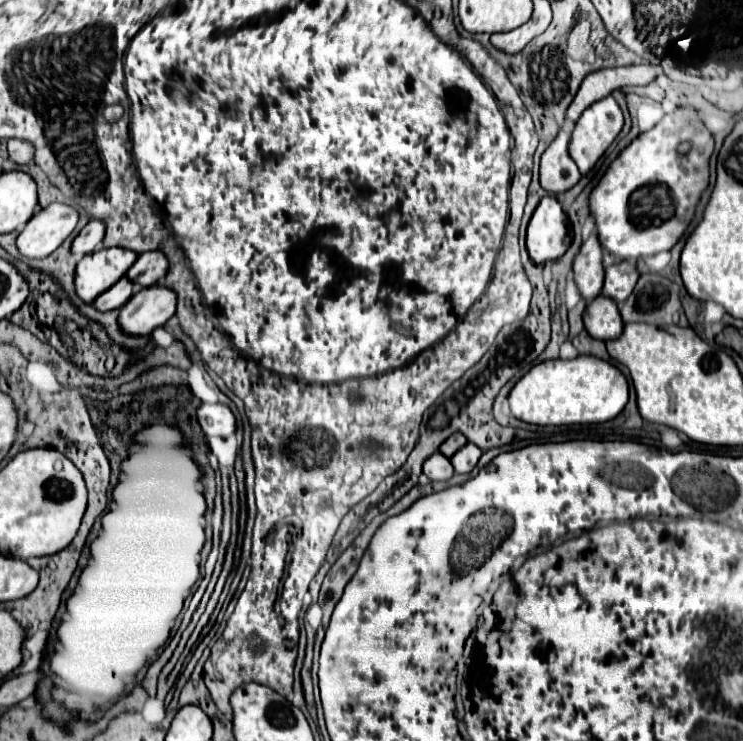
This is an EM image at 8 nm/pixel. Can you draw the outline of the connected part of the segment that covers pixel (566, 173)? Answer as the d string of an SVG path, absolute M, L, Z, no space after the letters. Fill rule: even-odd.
M563 128L555 138L555 142L541 156L539 182L541 182L541 188L547 190L549 194L561 194L573 188L581 178L577 164L571 160L567 152L569 136L571 136L569 130Z

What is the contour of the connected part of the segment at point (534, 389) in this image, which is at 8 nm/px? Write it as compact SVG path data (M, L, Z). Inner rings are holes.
M577 356L573 360L545 360L533 366L511 390L509 406L517 420L537 426L597 424L613 420L629 400L629 384L619 368L597 358Z

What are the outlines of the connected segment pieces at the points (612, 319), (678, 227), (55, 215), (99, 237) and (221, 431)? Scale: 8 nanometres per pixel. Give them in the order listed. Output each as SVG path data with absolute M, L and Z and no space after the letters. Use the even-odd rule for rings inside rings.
M599 294L595 300L587 302L587 308L583 312L585 330L597 338L597 340L615 340L623 332L623 322L617 304L611 298L603 298Z
M679 106L675 112L665 114L655 128L639 134L609 166L607 174L591 192L589 208L595 216L601 246L621 260L639 260L663 250L671 250L693 220L699 198L709 186L709 158L713 150L713 134L705 128L699 110L691 106Z
M63 202L41 208L17 238L17 248L27 258L45 258L75 230L79 212Z
M89 220L89 224L75 238L71 252L77 254L77 256L91 254L103 242L103 236L105 236L105 222L101 222L101 220Z
M201 404L201 408L197 410L197 418L207 436L229 438L237 430L235 416L225 404Z

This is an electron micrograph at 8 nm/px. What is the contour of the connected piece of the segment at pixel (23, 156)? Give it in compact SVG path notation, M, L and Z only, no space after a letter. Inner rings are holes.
M9 140L9 158L17 164L33 164L33 144L25 140Z

